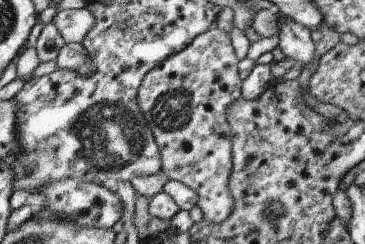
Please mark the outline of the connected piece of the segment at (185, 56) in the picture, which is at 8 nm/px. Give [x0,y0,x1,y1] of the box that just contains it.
[138,24,241,224]

